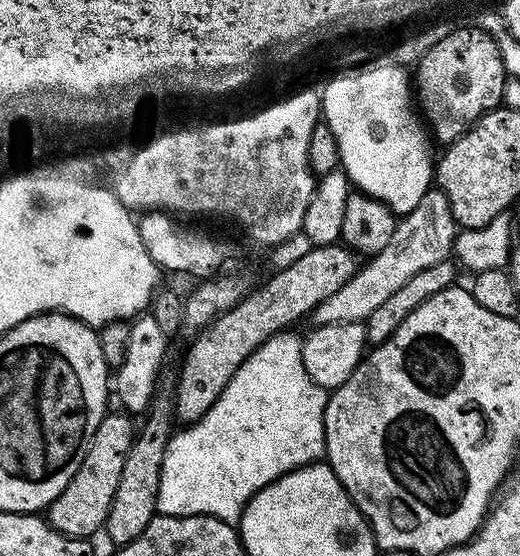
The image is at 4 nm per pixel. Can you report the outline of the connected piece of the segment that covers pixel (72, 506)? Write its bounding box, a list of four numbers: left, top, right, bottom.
[46,414,134,539]

